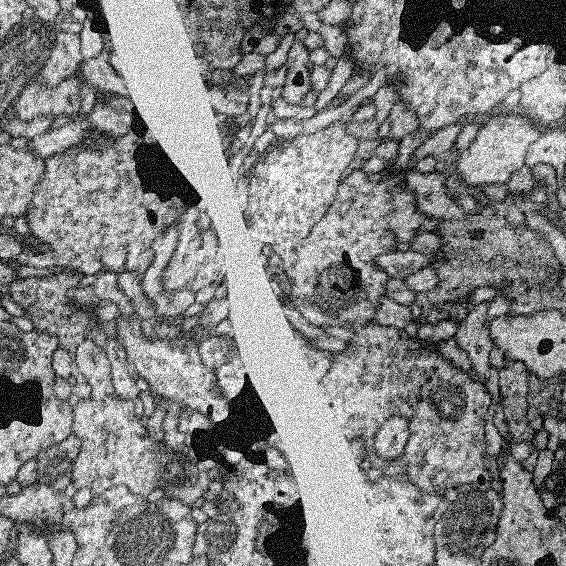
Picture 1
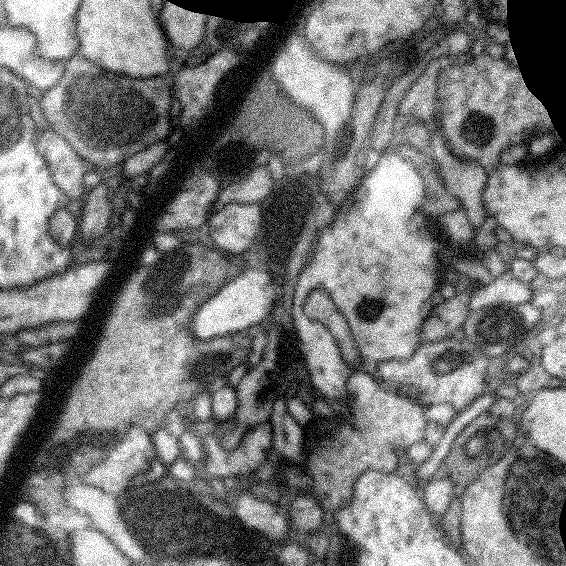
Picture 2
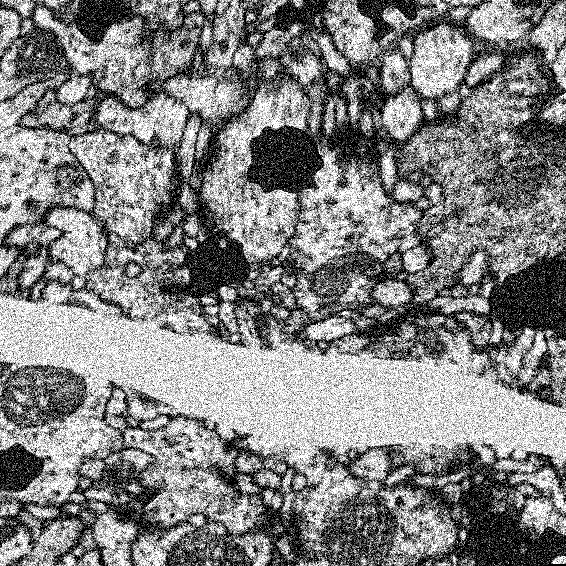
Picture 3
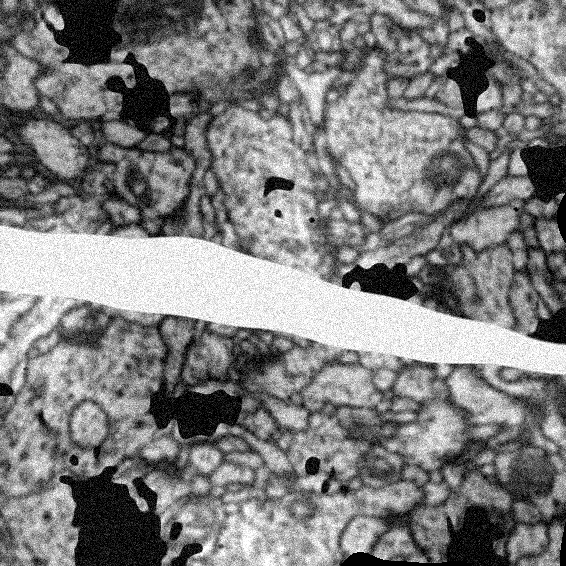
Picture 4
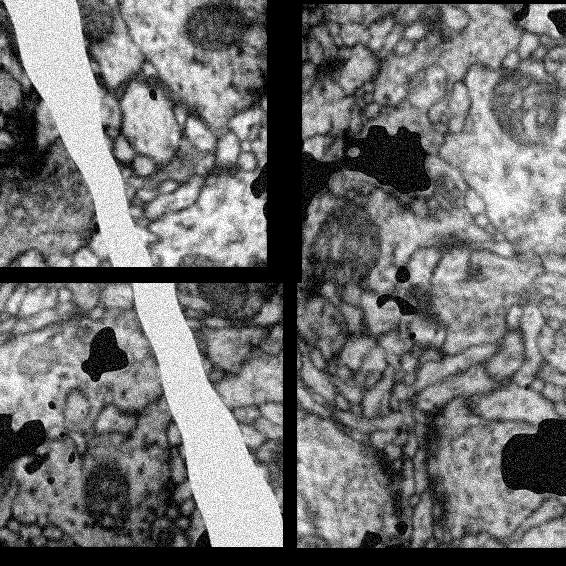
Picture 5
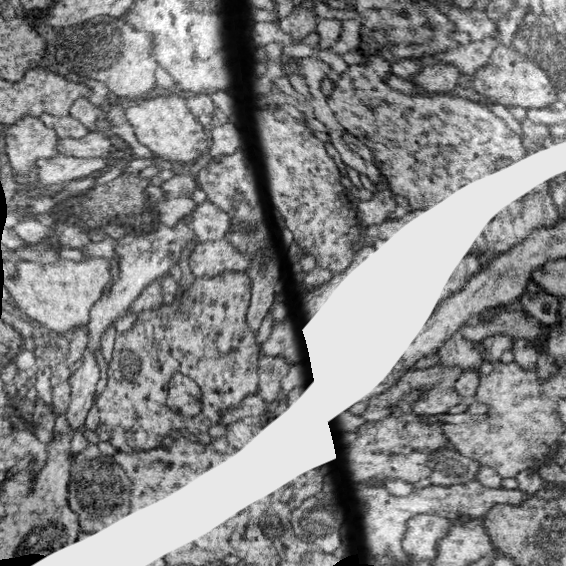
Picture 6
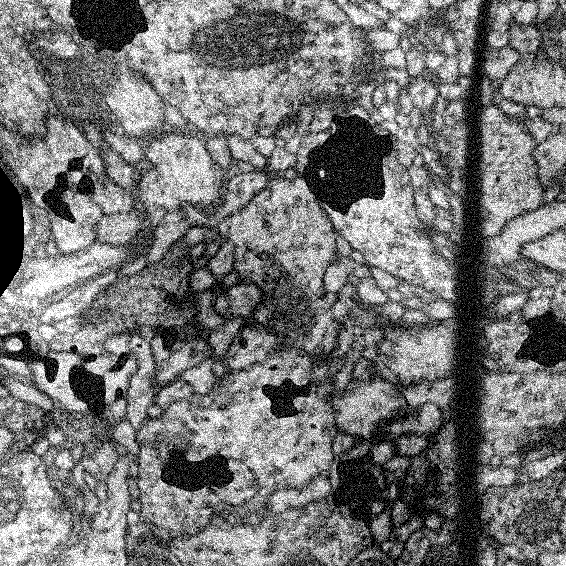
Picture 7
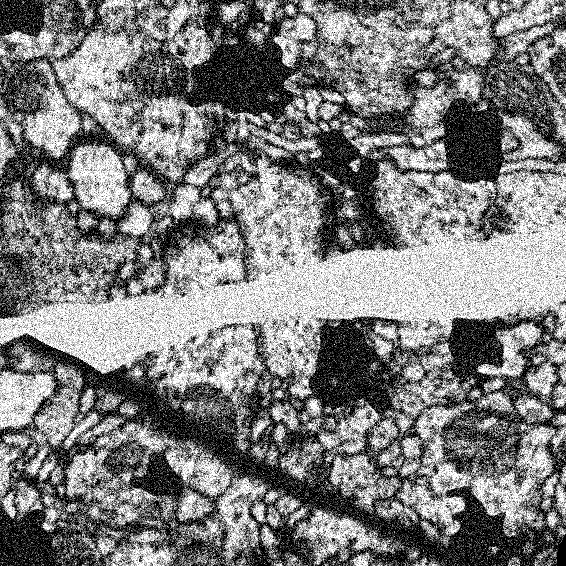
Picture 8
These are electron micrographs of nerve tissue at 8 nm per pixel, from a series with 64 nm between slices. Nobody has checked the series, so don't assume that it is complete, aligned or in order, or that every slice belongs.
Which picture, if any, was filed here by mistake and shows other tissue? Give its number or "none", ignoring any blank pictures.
2

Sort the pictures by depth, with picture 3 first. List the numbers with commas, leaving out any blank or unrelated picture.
3, 8, 5, 1, 7, 6, 4

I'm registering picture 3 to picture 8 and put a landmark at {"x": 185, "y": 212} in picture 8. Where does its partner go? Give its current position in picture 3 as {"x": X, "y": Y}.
{"x": 352, "y": 115}

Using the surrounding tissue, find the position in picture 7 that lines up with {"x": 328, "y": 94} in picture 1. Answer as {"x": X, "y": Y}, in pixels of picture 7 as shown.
{"x": 366, "y": 107}

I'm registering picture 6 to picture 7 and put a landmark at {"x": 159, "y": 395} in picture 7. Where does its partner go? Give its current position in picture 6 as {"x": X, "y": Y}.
{"x": 128, "y": 306}

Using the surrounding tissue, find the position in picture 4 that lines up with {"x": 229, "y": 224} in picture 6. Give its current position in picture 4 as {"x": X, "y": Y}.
{"x": 133, "y": 212}

